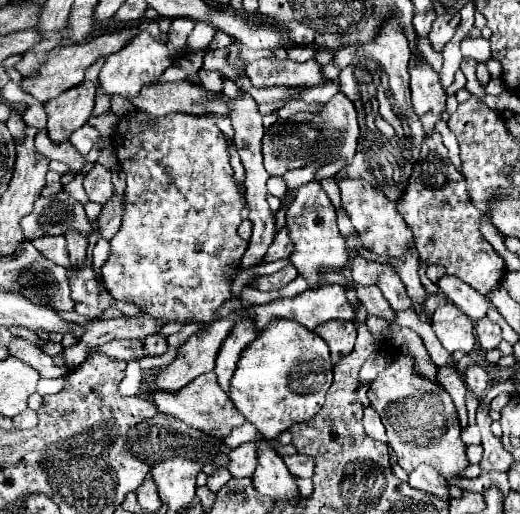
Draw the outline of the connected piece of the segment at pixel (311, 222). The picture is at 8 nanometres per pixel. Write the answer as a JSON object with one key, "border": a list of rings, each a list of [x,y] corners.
{"border":[[[308,182],[296,190],[294,200],[286,210],[286,226],[294,242],[294,252],[290,254],[290,262],[310,282],[312,288],[318,286],[318,276],[322,270],[340,270],[346,264],[348,250],[336,226],[336,210],[330,198],[326,196],[324,188],[320,186],[320,182]]]}

